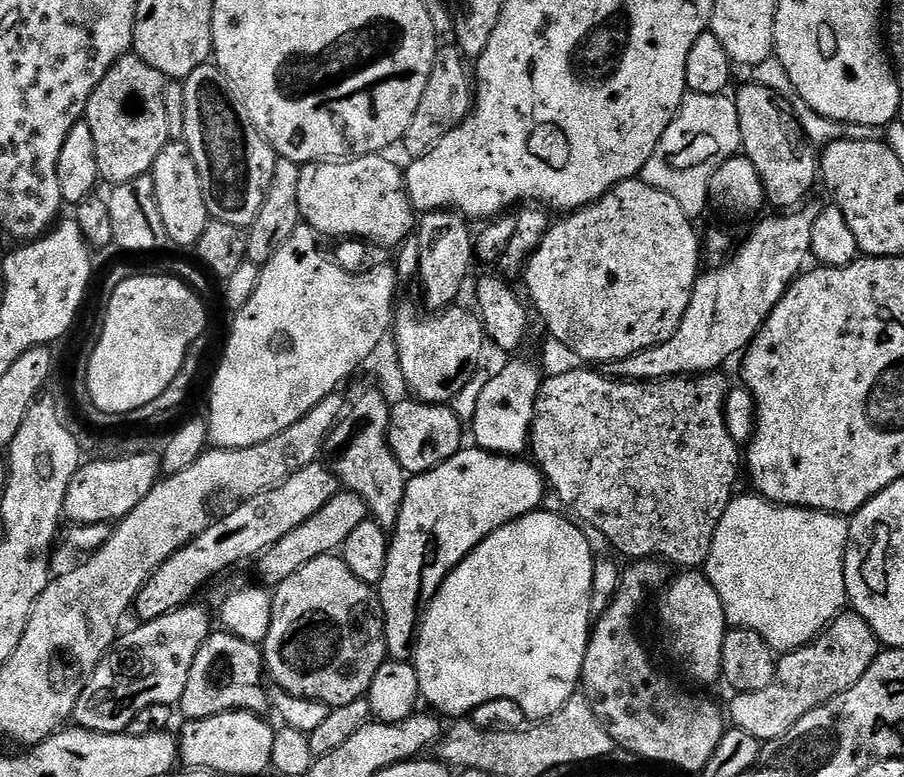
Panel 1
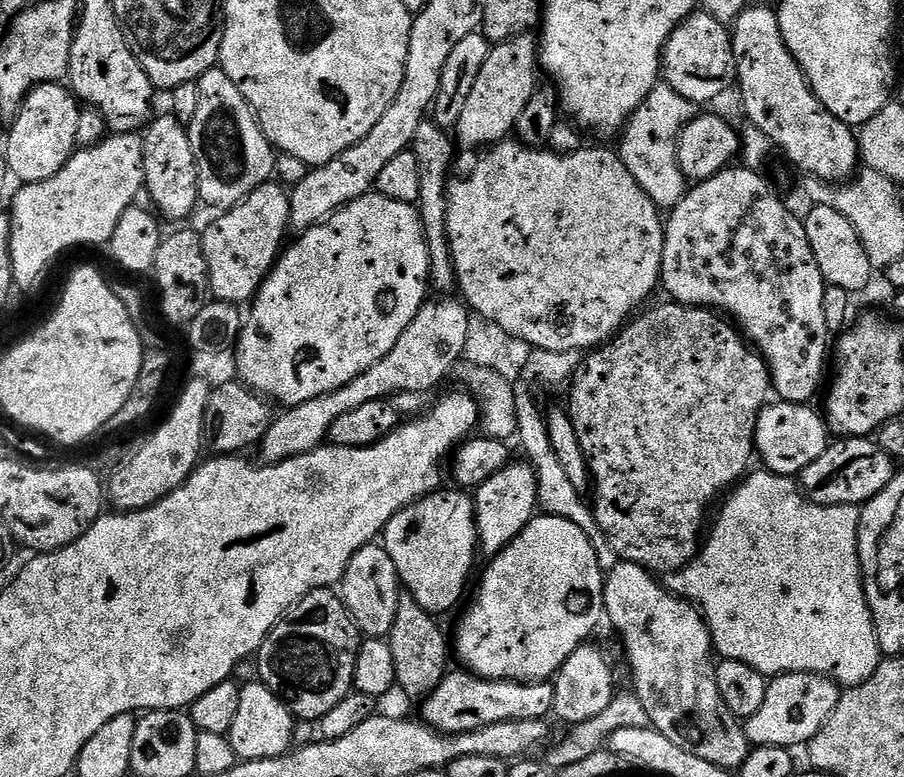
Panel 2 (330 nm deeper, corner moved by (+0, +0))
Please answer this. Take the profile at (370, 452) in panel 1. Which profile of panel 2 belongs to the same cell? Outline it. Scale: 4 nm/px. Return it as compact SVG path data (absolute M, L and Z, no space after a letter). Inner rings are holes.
M402 594L398 598L398 610L394 613L394 626L386 638L390 654L394 654L396 688L416 702L429 696L441 684L450 668L450 640L444 637L436 620L439 619L433 613L422 610L422 606L418 606L412 596Z

